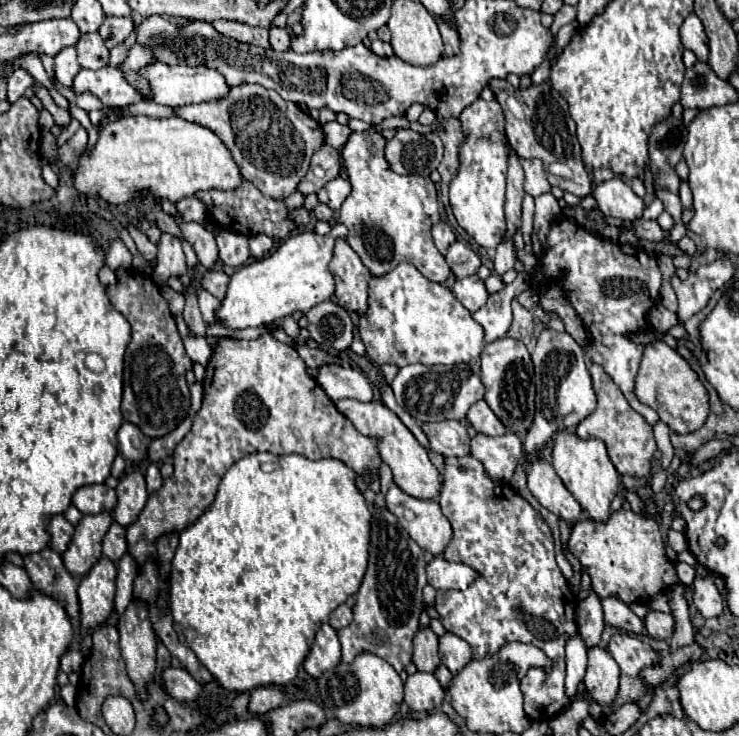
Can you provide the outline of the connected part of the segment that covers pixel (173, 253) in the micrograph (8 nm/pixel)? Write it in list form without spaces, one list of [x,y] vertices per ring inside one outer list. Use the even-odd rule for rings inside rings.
[[[163,233],[159,239],[159,253],[157,253],[157,267],[153,269],[153,281],[163,285],[171,275],[185,275],[185,255],[181,249],[181,239],[173,237],[171,233]]]

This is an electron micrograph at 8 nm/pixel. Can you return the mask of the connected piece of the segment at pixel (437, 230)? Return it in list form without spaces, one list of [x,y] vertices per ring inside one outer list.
[[[437,223],[437,225],[433,225],[433,241],[435,241],[439,253],[445,255],[449,245],[453,241],[457,241],[457,239],[455,239],[455,235],[453,235],[453,231],[451,231],[451,227],[447,223]]]

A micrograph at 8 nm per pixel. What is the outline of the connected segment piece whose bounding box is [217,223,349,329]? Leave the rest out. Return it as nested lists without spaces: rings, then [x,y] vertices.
[[[335,223],[329,235],[303,231],[285,239],[273,255],[251,265],[243,265],[231,275],[227,297],[221,301],[221,309],[217,311],[219,321],[231,329],[261,327],[271,321],[281,321],[285,315],[295,311],[307,313],[313,305],[331,299],[335,279],[329,271],[329,261],[333,257],[335,241],[345,239],[347,233],[349,231],[343,223]]]

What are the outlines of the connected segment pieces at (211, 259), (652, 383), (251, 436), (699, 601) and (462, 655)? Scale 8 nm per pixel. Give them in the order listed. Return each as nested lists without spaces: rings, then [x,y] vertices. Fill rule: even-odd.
[[[163,201],[161,203],[163,209],[167,213],[171,213],[181,229],[181,235],[187,243],[191,243],[191,247],[195,249],[197,257],[199,257],[199,263],[205,265],[205,267],[211,267],[215,261],[217,261],[217,243],[215,243],[215,235],[211,231],[207,231],[201,223],[195,223],[195,221],[183,221],[183,217],[177,213],[177,207],[175,203],[171,201]]]
[[[655,341],[645,347],[637,373],[635,393],[639,401],[653,407],[659,413],[661,421],[669,425],[669,429],[673,429],[675,433],[697,431],[709,415],[709,393],[705,385],[699,381],[691,365],[663,341]]]
[[[263,333],[257,339],[241,341],[223,337],[217,341],[213,355],[205,367],[205,379],[203,379],[203,407],[199,413],[193,415],[191,431],[183,437],[183,441],[177,445],[173,453],[173,465],[175,473],[163,481],[163,487],[149,497],[145,509],[141,511],[139,519],[127,527],[127,547],[129,553],[135,557],[139,565],[143,565],[147,559],[155,559],[155,539],[169,531],[183,531],[187,525],[191,525],[215,499],[217,485],[221,483],[221,477],[227,473],[227,469],[241,457],[255,453],[255,451],[269,451],[275,455],[289,455],[297,453],[307,459],[325,459],[333,457],[349,465],[353,471],[361,475],[357,481],[359,489],[365,489],[363,473],[369,467],[373,471],[373,485],[371,489],[379,493],[379,439],[361,435],[353,423],[337,411],[335,403],[325,395],[321,385],[307,373],[307,367],[299,353],[277,341],[271,333]]]
[[[695,577],[693,581],[693,601],[705,619],[719,617],[723,613],[723,595],[717,591],[713,577]]]
[[[445,633],[443,637],[439,637],[439,653],[443,665],[447,665],[451,673],[459,673],[471,661],[469,645],[453,633]]]

